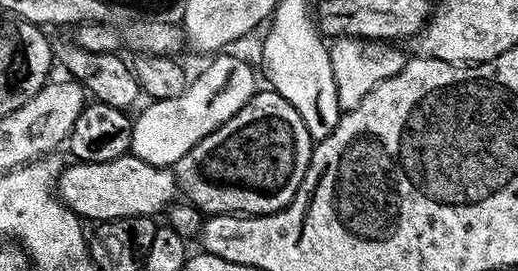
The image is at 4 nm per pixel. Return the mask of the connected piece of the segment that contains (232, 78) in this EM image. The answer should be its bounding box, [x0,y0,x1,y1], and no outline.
[136,53,256,169]

